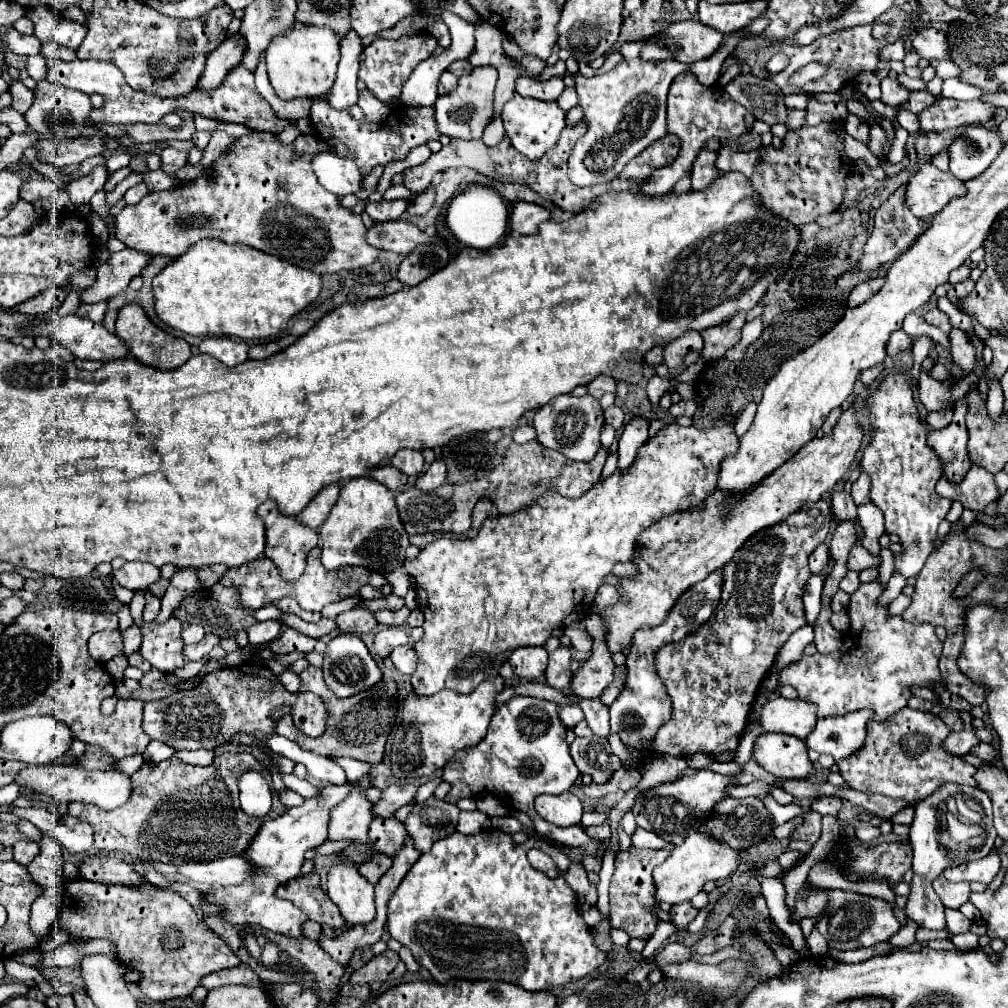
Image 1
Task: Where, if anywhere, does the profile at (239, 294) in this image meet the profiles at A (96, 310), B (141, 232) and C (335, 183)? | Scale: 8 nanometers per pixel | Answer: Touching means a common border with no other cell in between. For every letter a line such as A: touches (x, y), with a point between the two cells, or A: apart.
A: apart
B: touches (255, 248)
C: apart

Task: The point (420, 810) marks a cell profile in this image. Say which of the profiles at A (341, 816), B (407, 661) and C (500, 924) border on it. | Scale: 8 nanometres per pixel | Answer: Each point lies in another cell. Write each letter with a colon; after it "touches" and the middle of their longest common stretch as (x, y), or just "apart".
A: apart
B: apart
C: touches (438, 839)

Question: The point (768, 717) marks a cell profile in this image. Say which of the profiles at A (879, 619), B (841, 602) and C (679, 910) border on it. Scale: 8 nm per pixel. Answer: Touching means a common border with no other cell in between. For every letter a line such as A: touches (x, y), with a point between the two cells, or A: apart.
A: touches (811, 702)
B: apart
C: apart

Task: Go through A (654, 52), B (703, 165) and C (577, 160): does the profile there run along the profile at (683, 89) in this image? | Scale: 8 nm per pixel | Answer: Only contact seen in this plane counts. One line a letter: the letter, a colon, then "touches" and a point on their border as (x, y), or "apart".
A: apart
B: touches (695, 159)
C: touches (666, 99)

